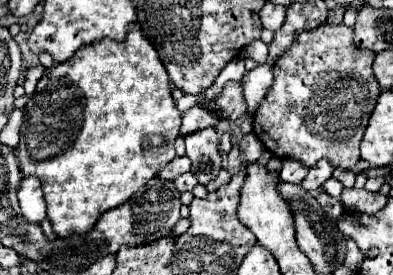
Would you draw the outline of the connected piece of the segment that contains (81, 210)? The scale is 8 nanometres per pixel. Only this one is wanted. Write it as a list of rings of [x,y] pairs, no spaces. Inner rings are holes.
[[[132,24],[124,42],[114,42],[114,40],[104,38],[104,40],[98,40],[98,42],[92,42],[88,46],[78,48],[70,60],[56,64],[50,70],[50,74],[44,74],[38,80],[36,90],[40,90],[40,92],[34,92],[34,96],[24,106],[24,120],[22,120],[22,128],[20,128],[20,144],[16,148],[16,154],[18,154],[18,162],[20,162],[20,174],[22,176],[38,176],[42,180],[44,198],[46,198],[46,204],[48,204],[48,220],[52,224],[54,234],[60,236],[60,238],[68,238],[72,234],[84,236],[90,228],[94,228],[96,220],[104,212],[108,212],[112,208],[118,208],[124,202],[128,202],[144,184],[148,184],[150,178],[154,178],[176,156],[174,140],[180,134],[180,118],[182,116],[174,106],[174,100],[172,100],[172,94],[170,94],[170,78],[166,74],[166,68],[160,62],[152,44],[140,32],[138,24]]]

